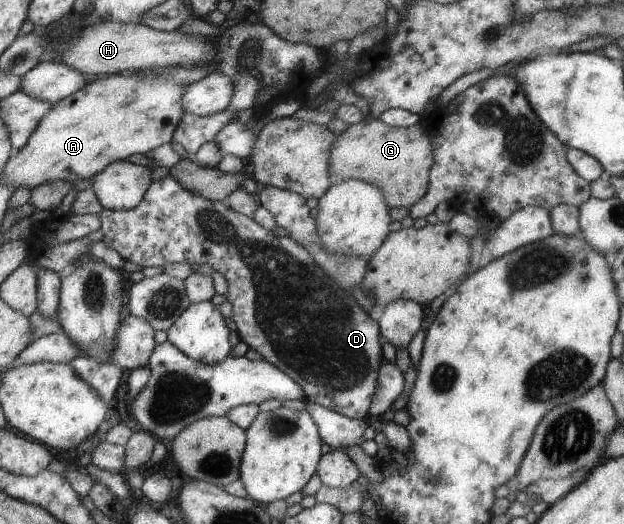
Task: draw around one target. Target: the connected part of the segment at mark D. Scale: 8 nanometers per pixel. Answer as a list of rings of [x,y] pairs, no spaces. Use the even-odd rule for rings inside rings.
[[[169,174],[165,178],[154,181],[153,185],[150,186],[148,192],[146,192],[144,200],[140,202],[139,206],[134,209],[108,209],[101,213],[101,221],[103,222],[101,231],[104,234],[101,242],[117,251],[125,261],[131,261],[141,267],[148,266],[166,266],[166,264],[176,263],[187,263],[192,267],[199,267],[203,264],[207,264],[212,267],[215,271],[220,272],[224,278],[228,281],[229,289],[226,294],[226,298],[232,304],[233,307],[233,321],[237,325],[237,332],[239,338],[244,341],[249,347],[255,349],[265,360],[272,362],[275,366],[278,366],[280,370],[284,370],[286,374],[292,376],[296,382],[300,383],[306,397],[312,402],[318,402],[330,410],[334,410],[343,416],[360,419],[362,421],[370,418],[370,408],[373,406],[374,394],[378,391],[378,370],[382,367],[383,350],[382,340],[383,335],[381,327],[376,319],[373,319],[370,313],[366,312],[358,300],[352,296],[352,292],[344,290],[336,284],[336,280],[332,280],[328,274],[324,274],[316,260],[312,258],[309,250],[306,250],[305,246],[298,244],[294,238],[276,236],[274,232],[264,228],[254,220],[254,217],[245,216],[240,212],[234,210],[228,204],[228,201],[220,200],[209,200],[202,196],[202,194],[194,194],[193,191],[187,190],[182,186],[182,182],[178,182],[173,175]]]

